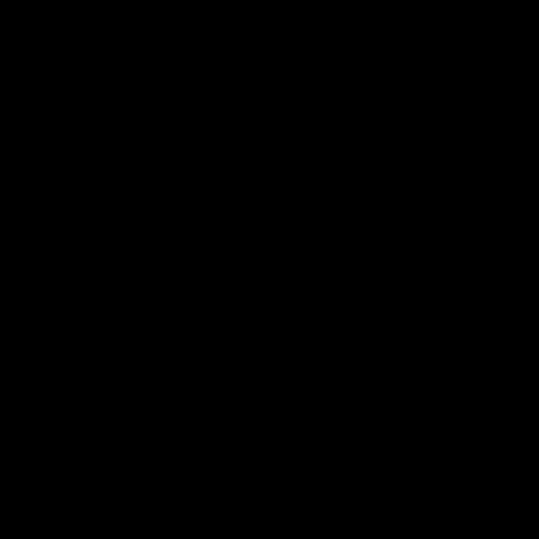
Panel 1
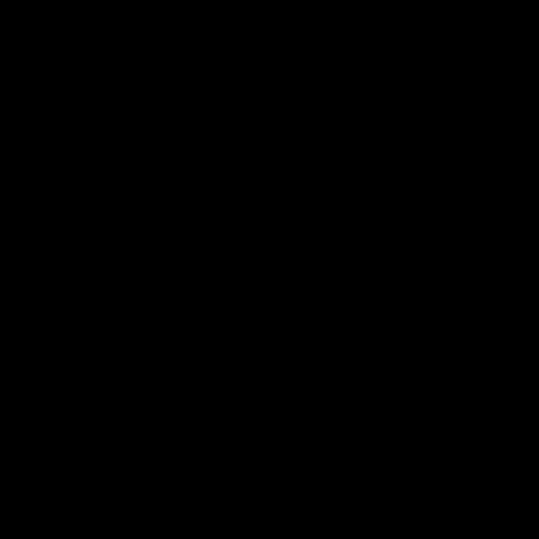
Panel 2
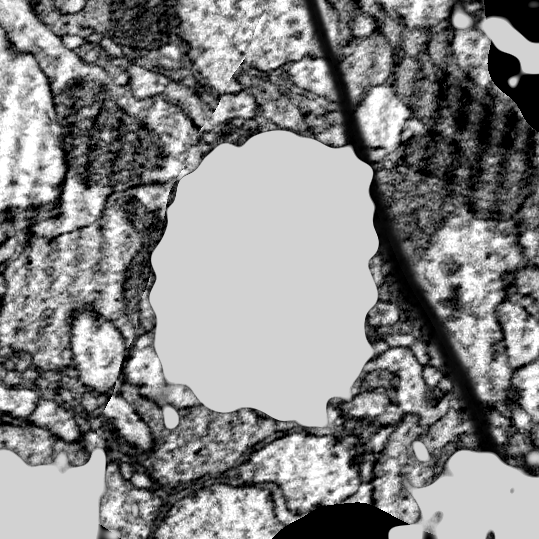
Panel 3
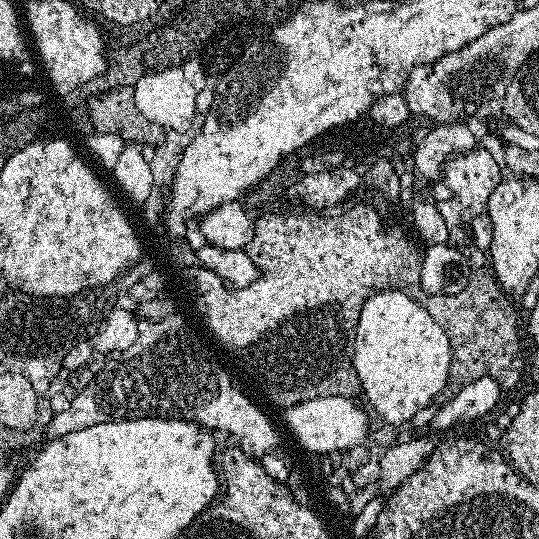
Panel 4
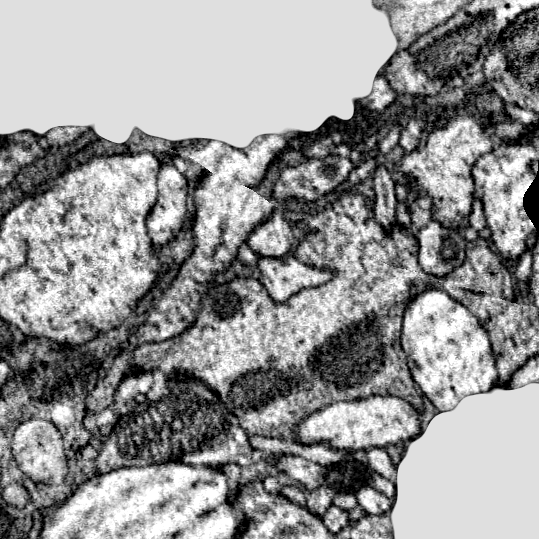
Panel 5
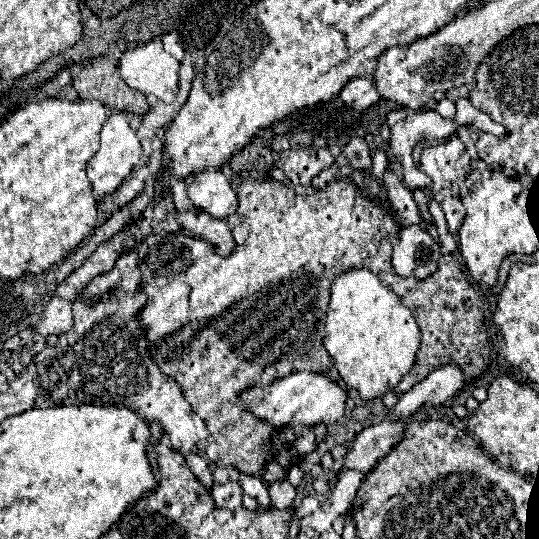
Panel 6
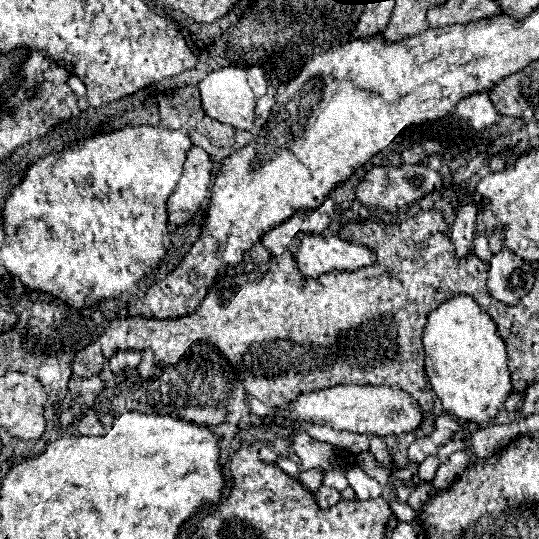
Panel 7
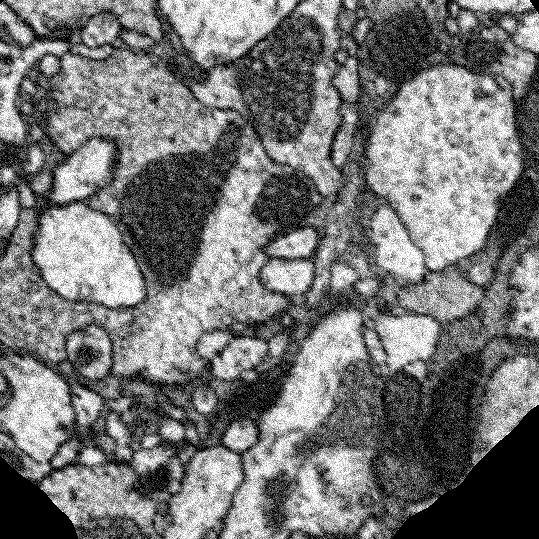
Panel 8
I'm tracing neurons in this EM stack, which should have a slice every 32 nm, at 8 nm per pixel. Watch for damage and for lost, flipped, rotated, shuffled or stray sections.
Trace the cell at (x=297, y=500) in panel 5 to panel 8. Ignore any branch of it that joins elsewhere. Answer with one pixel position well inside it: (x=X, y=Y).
(x=133, y=39)

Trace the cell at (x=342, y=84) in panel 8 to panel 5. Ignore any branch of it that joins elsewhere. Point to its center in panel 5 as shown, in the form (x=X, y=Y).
(x=134, y=385)

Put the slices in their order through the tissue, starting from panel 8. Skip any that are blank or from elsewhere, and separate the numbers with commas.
8, 3, 6, 4, 5, 7

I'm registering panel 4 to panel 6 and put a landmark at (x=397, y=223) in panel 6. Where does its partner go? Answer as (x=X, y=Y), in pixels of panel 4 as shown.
(x=426, y=240)

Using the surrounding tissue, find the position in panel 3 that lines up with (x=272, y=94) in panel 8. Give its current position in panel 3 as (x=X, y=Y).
(x=119, y=155)

